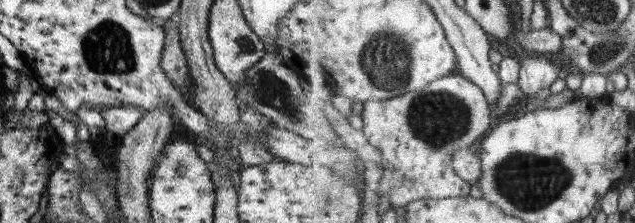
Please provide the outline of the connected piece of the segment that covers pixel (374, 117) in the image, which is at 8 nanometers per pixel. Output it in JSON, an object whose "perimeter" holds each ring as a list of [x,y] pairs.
{"perimeter":[[[460,73],[444,76],[434,81],[424,89],[386,100],[372,99],[364,104],[362,111],[365,127],[363,131],[369,136],[369,141],[383,154],[383,161],[379,163],[383,168],[376,196],[388,197],[388,203],[403,207],[425,198],[444,199],[466,197],[472,188],[470,182],[462,179],[453,167],[453,156],[460,149],[474,148],[474,142],[480,136],[486,135],[493,127],[492,106],[481,86],[474,84]]]}

